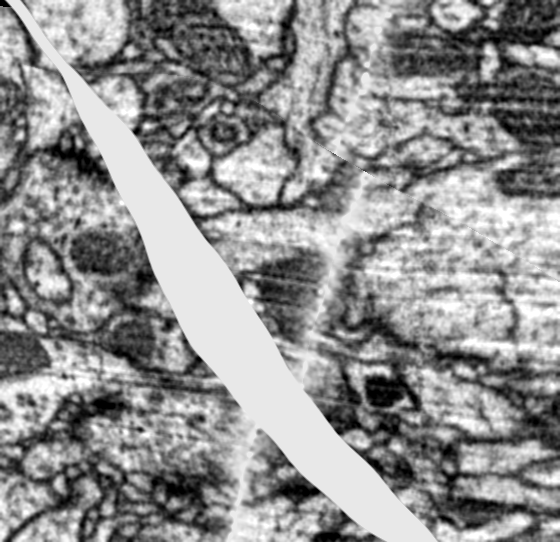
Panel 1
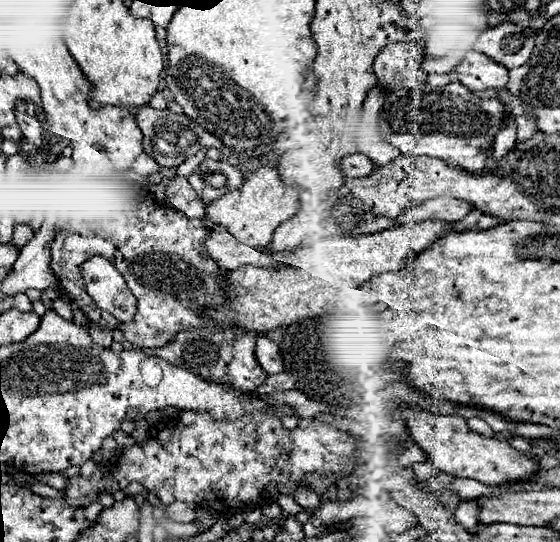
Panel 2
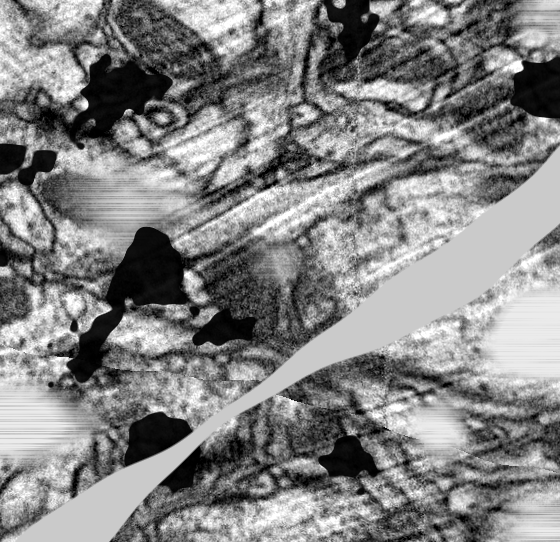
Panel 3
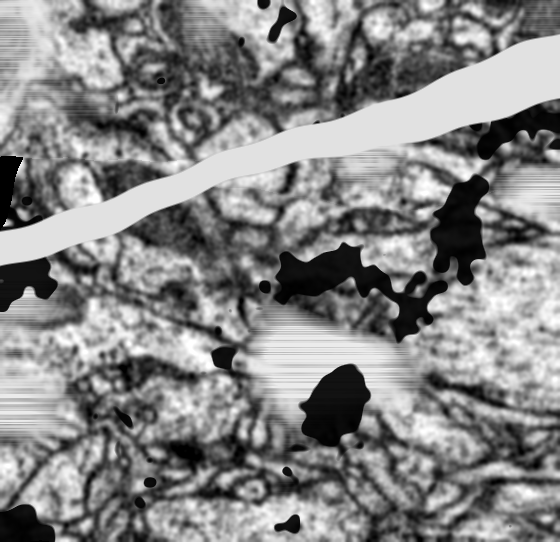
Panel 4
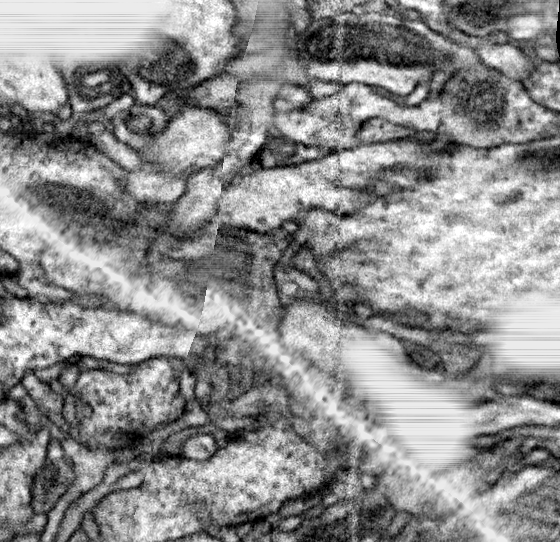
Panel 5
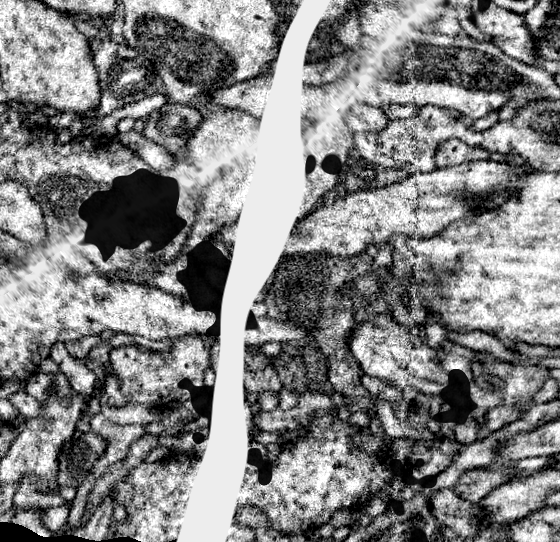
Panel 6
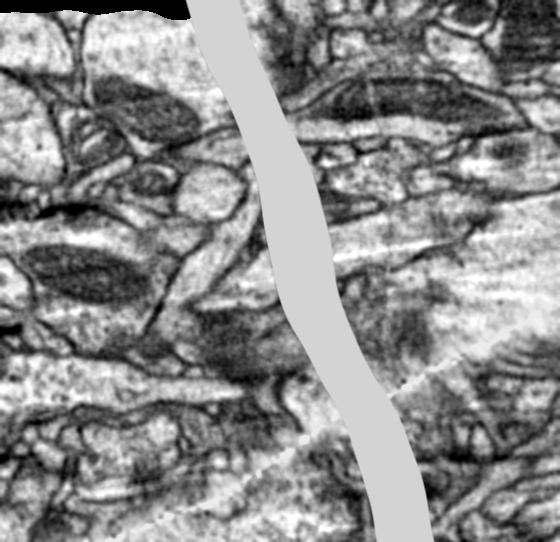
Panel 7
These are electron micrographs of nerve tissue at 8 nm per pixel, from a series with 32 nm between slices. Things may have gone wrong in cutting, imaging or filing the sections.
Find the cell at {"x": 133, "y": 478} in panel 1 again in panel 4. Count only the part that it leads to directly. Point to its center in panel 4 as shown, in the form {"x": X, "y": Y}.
{"x": 157, "y": 453}

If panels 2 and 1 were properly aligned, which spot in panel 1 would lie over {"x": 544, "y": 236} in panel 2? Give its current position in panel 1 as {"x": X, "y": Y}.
{"x": 533, "y": 167}

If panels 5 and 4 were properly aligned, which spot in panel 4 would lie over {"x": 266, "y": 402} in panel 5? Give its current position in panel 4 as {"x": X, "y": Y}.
{"x": 321, "y": 455}

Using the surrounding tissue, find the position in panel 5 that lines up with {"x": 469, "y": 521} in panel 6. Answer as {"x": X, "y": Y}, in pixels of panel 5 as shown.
{"x": 434, "y": 507}

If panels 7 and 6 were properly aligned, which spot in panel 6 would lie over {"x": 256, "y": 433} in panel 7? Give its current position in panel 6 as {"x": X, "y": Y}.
{"x": 315, "y": 376}

